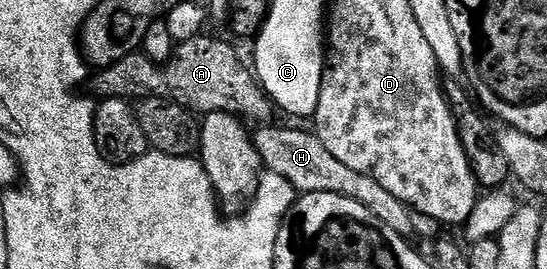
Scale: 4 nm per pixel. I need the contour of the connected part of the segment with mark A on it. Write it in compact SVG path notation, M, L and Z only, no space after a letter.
M202 35L180 42L169 59L160 63L146 57L141 51L127 55L119 59L119 63L92 74L92 92L101 99L159 97L162 101L182 105L194 115L234 113L251 123L271 120L275 106L261 88L254 70L246 62L246 66L241 62L240 55L227 42L209 36Z

